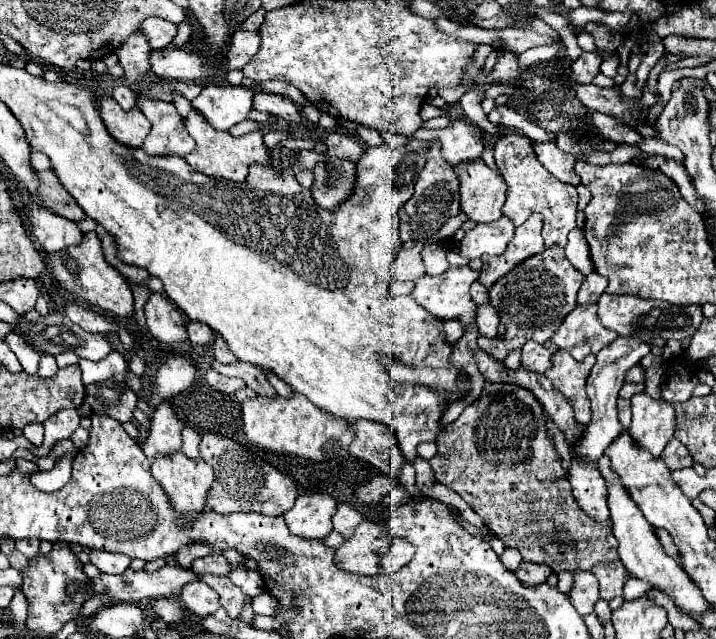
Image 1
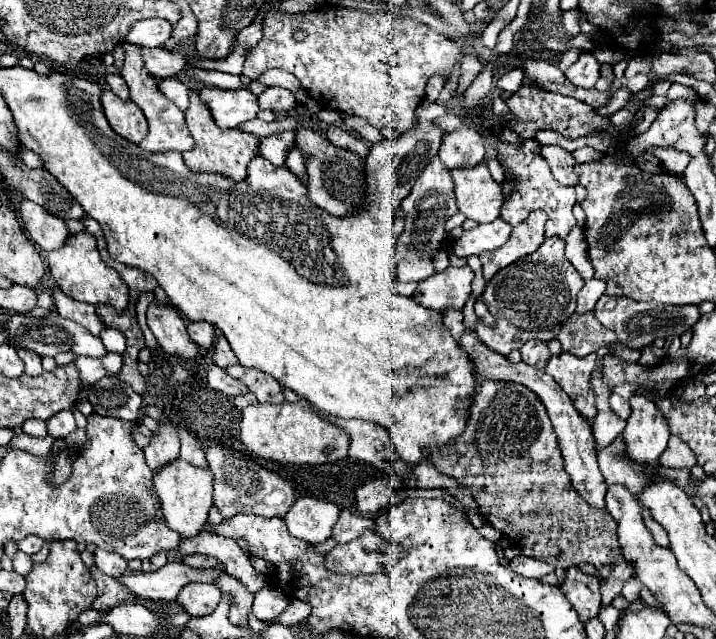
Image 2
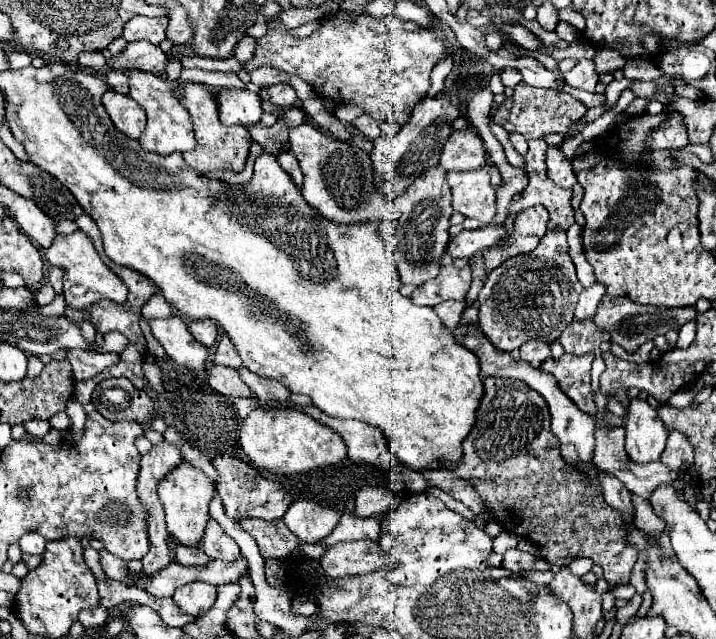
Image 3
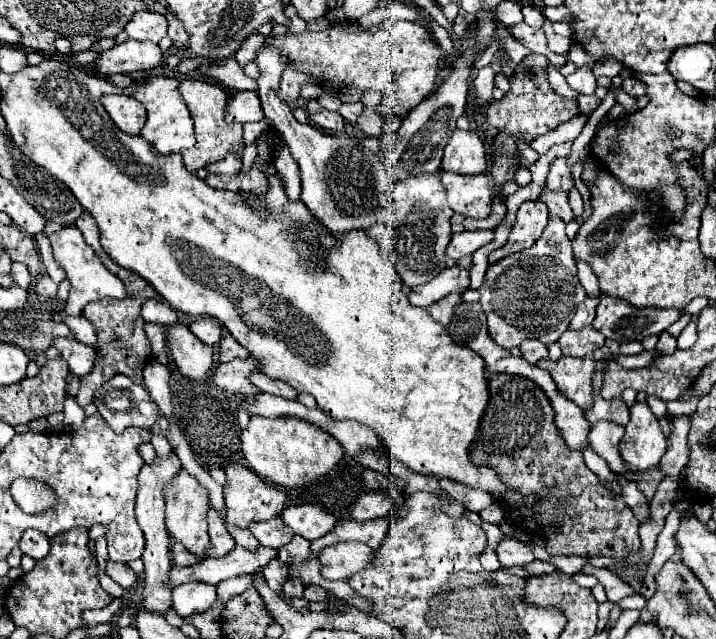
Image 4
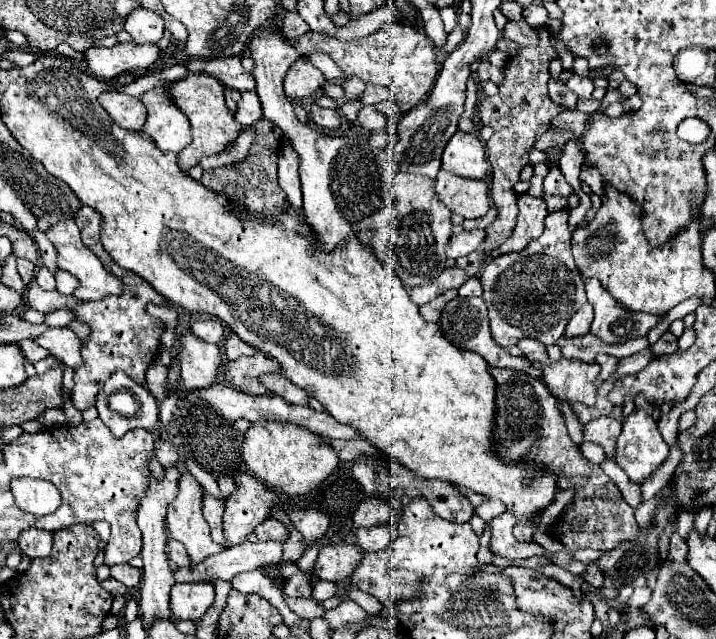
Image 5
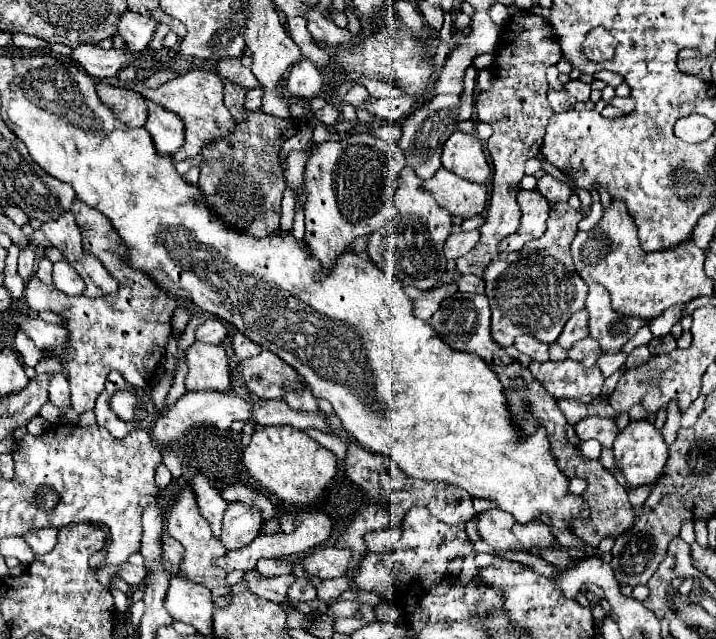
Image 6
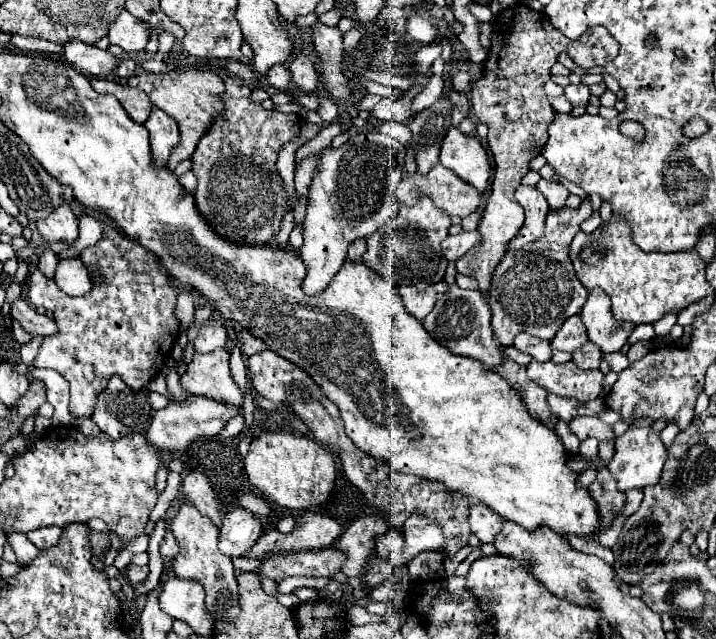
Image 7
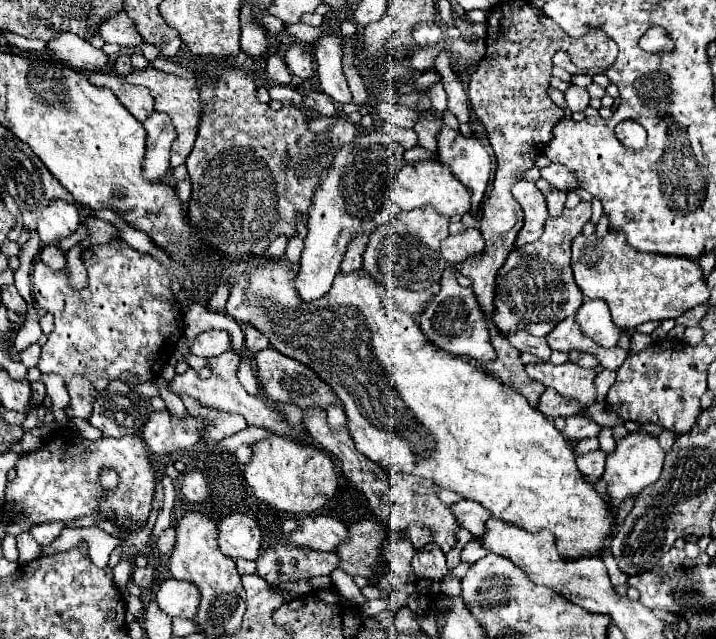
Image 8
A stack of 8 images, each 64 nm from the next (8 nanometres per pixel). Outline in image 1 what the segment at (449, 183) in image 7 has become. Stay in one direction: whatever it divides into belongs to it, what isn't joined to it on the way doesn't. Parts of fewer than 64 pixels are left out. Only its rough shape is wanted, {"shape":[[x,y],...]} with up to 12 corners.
{"shape":[[480,158],[454,168],[460,210],[474,222],[502,216],[506,182]]}

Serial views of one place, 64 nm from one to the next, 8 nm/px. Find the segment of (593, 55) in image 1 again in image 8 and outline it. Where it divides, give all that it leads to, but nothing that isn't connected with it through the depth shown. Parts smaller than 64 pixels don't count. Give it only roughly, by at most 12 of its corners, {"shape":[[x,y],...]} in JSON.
{"shape":[[580,86],[564,92],[568,108],[580,112],[588,108],[590,96]]}

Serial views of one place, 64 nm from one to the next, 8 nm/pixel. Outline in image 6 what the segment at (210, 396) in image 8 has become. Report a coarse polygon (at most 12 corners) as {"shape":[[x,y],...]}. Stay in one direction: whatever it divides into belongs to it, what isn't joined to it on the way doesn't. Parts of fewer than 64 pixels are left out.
{"shape":[[194,342],[186,390],[230,392],[222,346]]}

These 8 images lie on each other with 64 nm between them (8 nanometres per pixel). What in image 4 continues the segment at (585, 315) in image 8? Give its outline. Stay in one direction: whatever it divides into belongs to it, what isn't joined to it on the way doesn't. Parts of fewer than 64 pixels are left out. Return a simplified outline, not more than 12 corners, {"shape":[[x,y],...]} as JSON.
{"shape":[[584,262],[578,278],[598,296],[592,326],[608,340],[632,342],[664,332],[680,310],[638,310],[598,288]]}

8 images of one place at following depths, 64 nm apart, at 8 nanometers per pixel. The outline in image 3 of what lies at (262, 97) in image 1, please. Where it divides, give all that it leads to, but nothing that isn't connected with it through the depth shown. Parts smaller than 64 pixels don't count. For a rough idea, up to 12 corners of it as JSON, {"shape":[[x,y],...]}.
{"shape":[[290,84],[270,86],[270,100],[282,108],[296,104],[298,96]]}

